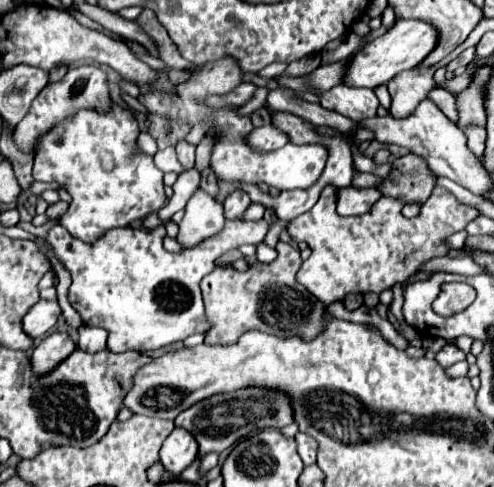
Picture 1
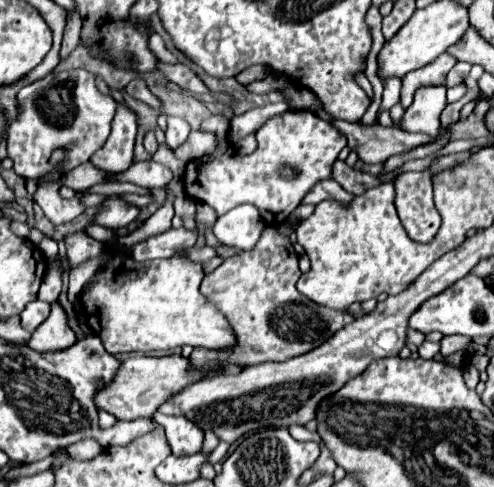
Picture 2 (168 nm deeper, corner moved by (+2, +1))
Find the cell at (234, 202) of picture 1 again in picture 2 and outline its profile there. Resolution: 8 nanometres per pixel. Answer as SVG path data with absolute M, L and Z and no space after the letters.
M242 204L220 216L214 224L214 236L222 246L236 248L254 248L264 222L256 208L250 204Z

